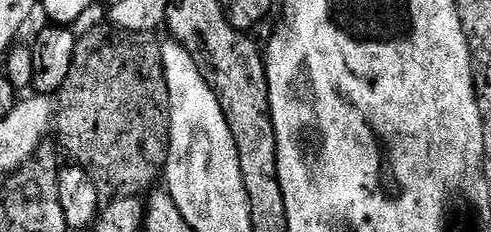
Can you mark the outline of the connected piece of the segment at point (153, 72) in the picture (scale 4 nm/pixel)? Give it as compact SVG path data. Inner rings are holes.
M103 25L103 27L97 27L94 31L89 31L84 36L83 34L78 38L77 44L75 45L75 57L71 61L71 71L67 73L67 81L63 81L63 85L61 86L61 90L59 92L59 110L55 115L55 131L58 131L61 134L61 143L60 146L63 148L65 146L65 151L70 155L72 162L76 164L78 167L82 167L85 172L89 174L91 177L91 181L97 187L97 190L101 192L102 196L105 197L137 197L142 193L140 191L148 192L150 188L154 186L153 182L160 180L162 178L163 172L165 170L165 156L169 153L169 90L167 89L167 81L165 80L165 70L163 69L163 61L161 60L161 43L158 40L153 40L154 36L149 33L141 34L139 32L133 31L122 31L116 30L109 25Z

